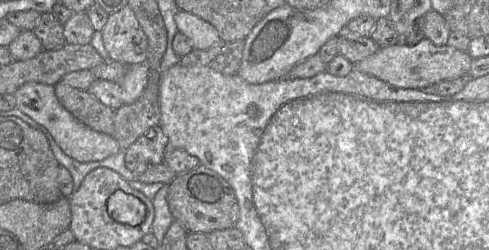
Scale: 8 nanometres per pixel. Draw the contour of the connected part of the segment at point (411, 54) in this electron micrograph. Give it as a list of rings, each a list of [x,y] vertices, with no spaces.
[[[423,37],[415,44],[399,41],[380,47],[374,54],[354,64],[354,69],[375,76],[395,87],[423,88],[443,80],[467,76],[473,58],[467,51],[445,45],[436,45]]]

